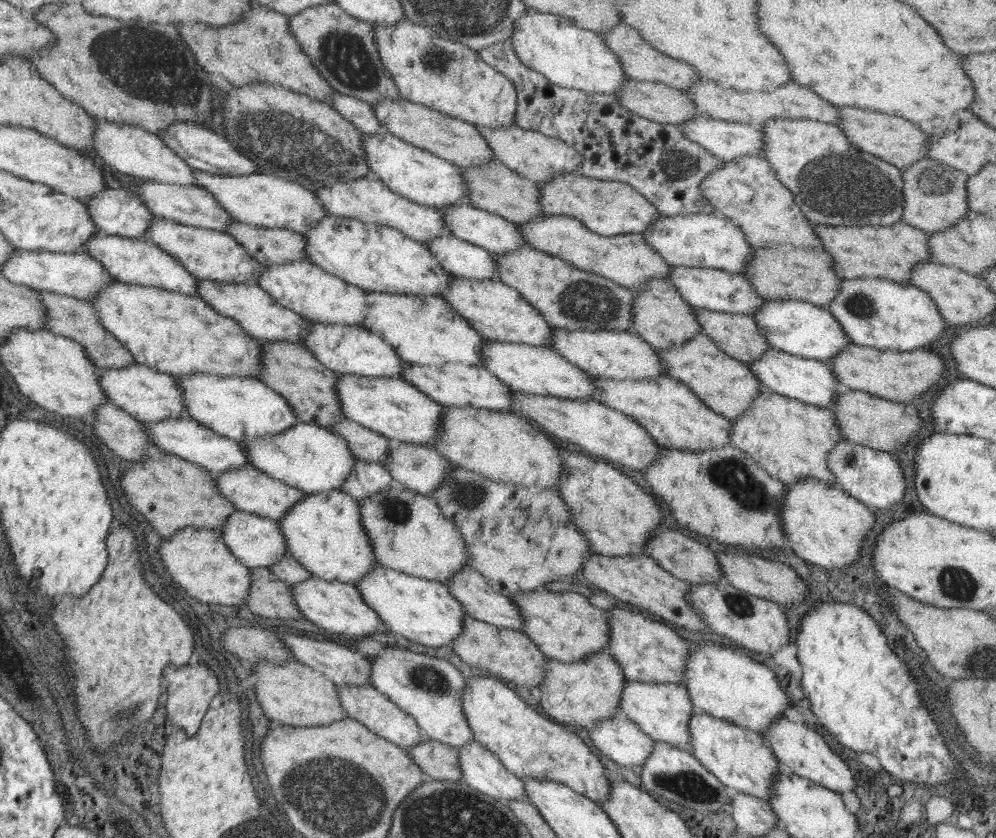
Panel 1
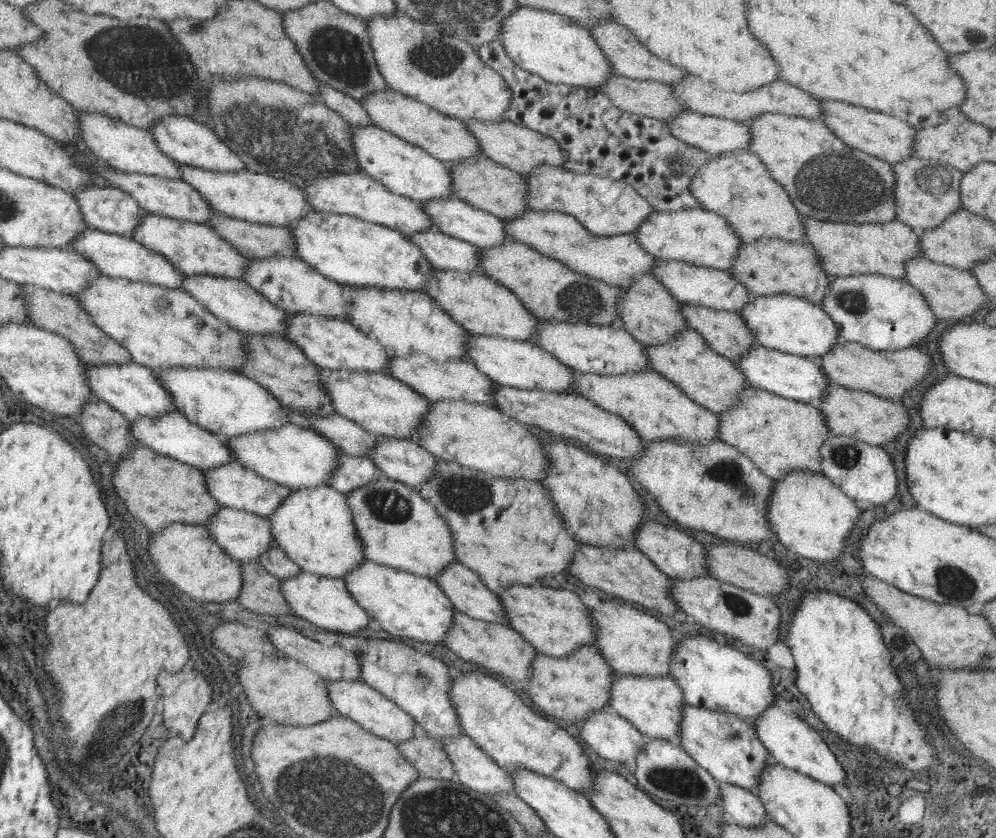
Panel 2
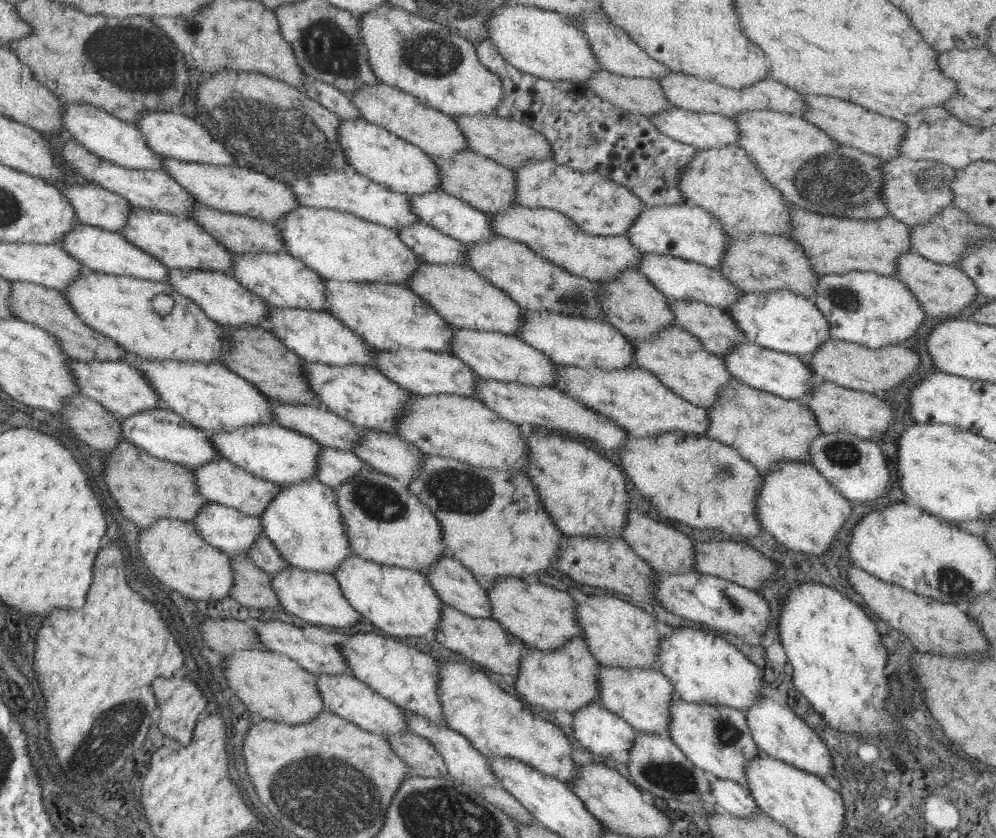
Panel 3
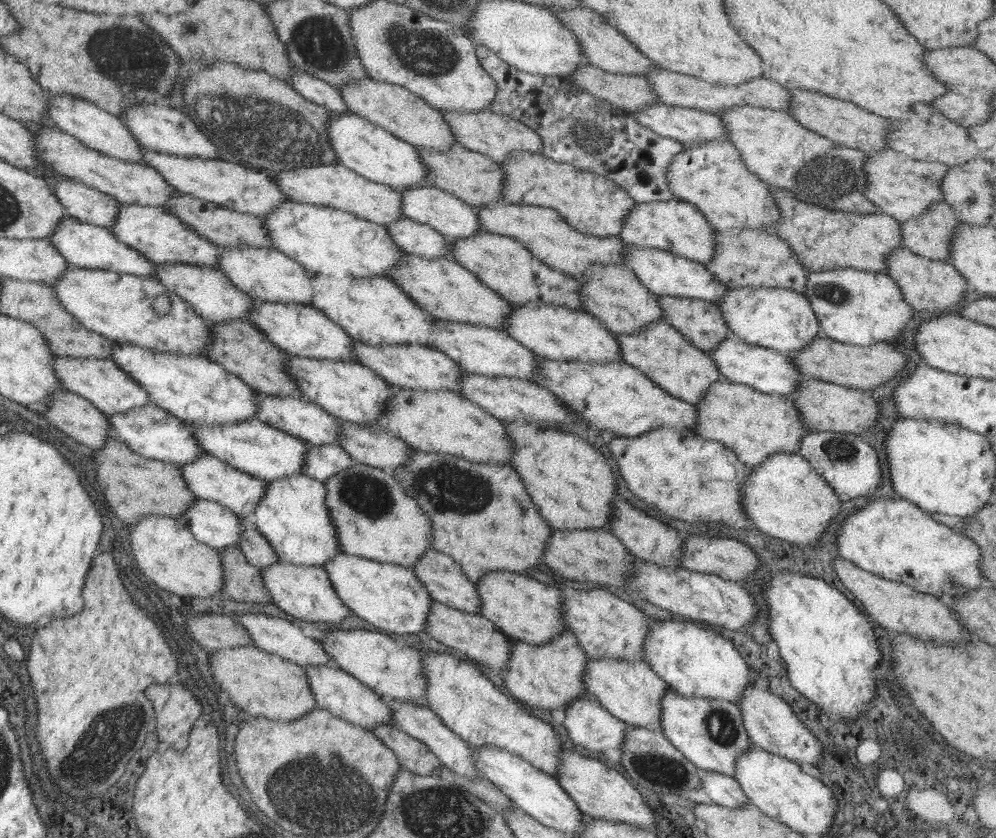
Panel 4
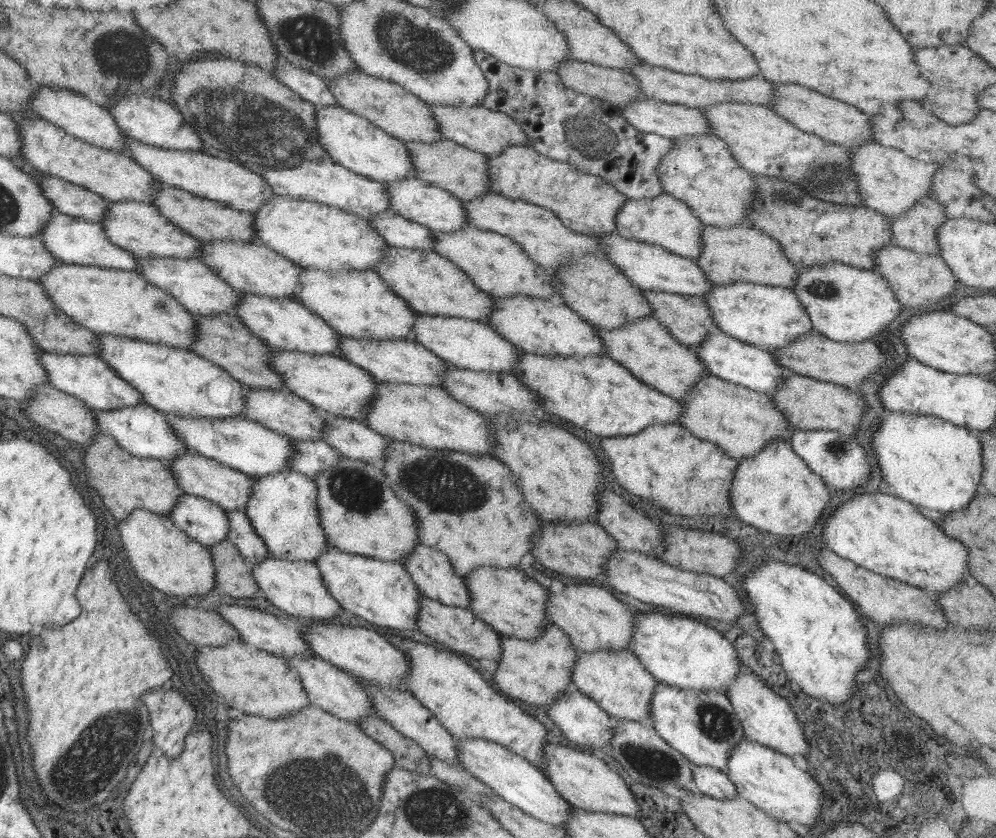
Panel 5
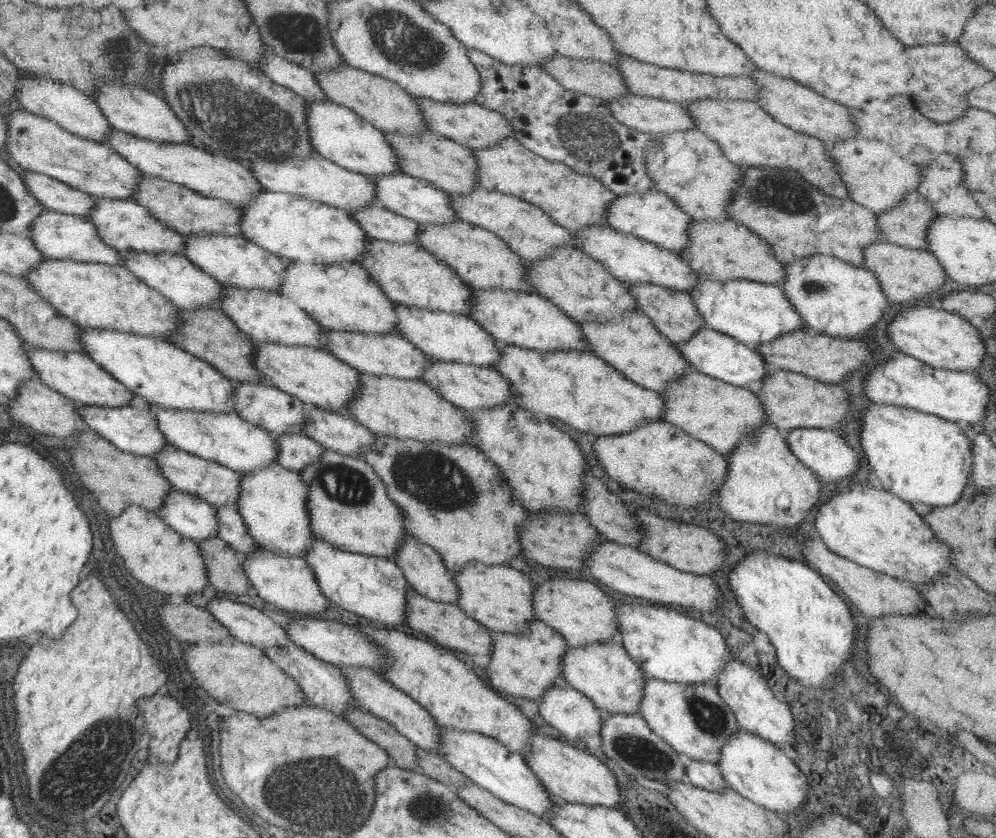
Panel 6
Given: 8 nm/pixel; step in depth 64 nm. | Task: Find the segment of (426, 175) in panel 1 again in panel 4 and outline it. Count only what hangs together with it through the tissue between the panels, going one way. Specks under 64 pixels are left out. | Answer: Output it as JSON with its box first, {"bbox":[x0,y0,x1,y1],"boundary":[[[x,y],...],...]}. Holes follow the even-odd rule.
{"bbox":[325,111,427,192],"boundary":[[[329,111],[329,119],[325,121],[325,134],[329,136],[329,146],[333,148],[337,156],[337,163],[352,170],[358,176],[377,183],[388,184],[397,192],[407,187],[415,187],[419,183],[427,184],[425,164],[421,164],[417,147],[371,124],[363,117],[349,112]]]}

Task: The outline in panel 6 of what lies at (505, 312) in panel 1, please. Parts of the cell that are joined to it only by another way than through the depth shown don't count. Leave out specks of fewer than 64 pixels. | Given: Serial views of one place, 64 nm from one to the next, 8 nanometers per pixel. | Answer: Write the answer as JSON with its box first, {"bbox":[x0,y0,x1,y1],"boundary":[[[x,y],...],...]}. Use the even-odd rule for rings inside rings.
{"bbox":[361,239,471,316],"boundary":[[[369,239],[365,243],[361,268],[379,284],[381,292],[393,302],[415,308],[455,313],[467,316],[471,307],[471,287],[467,285],[449,266],[437,260],[417,243],[393,243],[392,241]]]}

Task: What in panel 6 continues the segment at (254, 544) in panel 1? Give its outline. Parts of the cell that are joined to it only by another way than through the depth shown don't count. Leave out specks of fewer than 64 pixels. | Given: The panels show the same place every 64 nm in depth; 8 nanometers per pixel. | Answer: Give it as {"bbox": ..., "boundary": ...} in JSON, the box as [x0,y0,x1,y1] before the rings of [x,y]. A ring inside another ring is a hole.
{"bbox":[156,490,219,542],"boundary":[[[171,490],[165,493],[164,504],[160,505],[156,515],[185,539],[197,542],[217,536],[219,524],[214,511],[215,506],[200,497]]]}

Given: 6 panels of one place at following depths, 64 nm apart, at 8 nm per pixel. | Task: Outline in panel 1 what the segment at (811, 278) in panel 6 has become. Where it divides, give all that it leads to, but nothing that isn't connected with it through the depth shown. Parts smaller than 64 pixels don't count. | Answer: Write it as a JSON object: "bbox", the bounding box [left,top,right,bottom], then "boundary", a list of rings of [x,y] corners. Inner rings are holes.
{"bbox":[825,277,948,352],"boundary":[[[859,277],[841,279],[839,286],[825,308],[841,324],[849,343],[901,352],[924,349],[948,327],[929,294],[911,284],[899,285],[885,278]]]}

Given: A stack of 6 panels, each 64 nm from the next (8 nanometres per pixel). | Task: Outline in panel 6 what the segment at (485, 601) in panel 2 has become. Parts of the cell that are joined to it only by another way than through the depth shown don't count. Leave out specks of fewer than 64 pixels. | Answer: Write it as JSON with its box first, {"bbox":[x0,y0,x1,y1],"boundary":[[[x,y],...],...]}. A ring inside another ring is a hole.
{"bbox":[389,535,457,604],"boundary":[[[405,535],[389,559],[393,560],[397,564],[397,568],[400,568],[401,572],[404,573],[408,586],[419,594],[440,603],[457,604],[457,584],[453,582],[453,576],[449,570],[445,568],[440,554],[429,545],[421,543],[411,535]]]}

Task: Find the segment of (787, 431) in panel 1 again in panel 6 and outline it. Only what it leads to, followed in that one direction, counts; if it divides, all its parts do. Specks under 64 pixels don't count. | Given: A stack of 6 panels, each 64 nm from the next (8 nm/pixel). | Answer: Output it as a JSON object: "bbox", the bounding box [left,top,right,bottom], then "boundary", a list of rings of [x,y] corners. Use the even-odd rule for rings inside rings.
{"bbox":[659,370,769,455],"boundary":[[[695,370],[678,380],[672,380],[666,390],[659,394],[664,401],[661,421],[678,427],[723,455],[733,451],[739,438],[754,436],[751,431],[769,424],[763,415],[760,401],[749,388],[735,387]]]}

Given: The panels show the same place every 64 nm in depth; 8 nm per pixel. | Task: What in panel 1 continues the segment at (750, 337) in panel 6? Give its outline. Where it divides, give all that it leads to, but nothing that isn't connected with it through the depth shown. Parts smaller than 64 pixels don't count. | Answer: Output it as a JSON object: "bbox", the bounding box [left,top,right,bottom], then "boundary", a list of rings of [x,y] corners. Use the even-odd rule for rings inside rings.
{"bbox":[751,299,847,363],"boundary":[[[777,299],[765,301],[751,316],[761,328],[770,348],[781,350],[801,358],[829,363],[847,343],[841,324],[831,316],[827,308],[818,307],[801,299]]]}

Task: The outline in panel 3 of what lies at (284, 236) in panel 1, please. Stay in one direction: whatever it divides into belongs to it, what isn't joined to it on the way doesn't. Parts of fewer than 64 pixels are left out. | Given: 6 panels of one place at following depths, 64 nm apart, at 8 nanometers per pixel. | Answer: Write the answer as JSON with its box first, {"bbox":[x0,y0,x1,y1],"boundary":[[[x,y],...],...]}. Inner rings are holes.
{"bbox":[185,202,284,253],"boundary":[[[197,202],[193,205],[191,216],[185,217],[189,217],[199,228],[203,228],[205,232],[209,232],[209,236],[213,236],[213,240],[217,240],[219,244],[223,244],[231,253],[274,253],[284,250],[283,242],[281,242],[281,232],[275,228],[273,223],[268,223],[247,215],[219,211],[205,205],[205,203]]]}

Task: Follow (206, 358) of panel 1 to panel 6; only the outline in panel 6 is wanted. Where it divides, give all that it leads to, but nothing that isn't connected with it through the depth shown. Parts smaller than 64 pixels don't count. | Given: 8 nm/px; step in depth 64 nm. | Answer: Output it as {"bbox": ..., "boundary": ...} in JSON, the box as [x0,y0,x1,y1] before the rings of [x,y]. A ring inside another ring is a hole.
{"bbox":[23,257,181,341],"boundary":[[[45,257],[23,277],[43,300],[79,327],[117,329],[165,341],[181,325],[177,307],[119,265]]]}

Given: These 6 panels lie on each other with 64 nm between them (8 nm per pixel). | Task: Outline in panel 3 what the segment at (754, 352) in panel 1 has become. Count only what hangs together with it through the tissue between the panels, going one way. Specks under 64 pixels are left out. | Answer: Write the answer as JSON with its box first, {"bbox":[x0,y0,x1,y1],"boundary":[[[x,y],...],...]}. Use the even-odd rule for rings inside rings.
{"bbox":[669,298,745,356],"boundary":[[[671,298],[669,308],[673,312],[673,325],[695,336],[701,348],[716,356],[723,356],[741,337],[745,337],[724,309],[701,301]]]}

